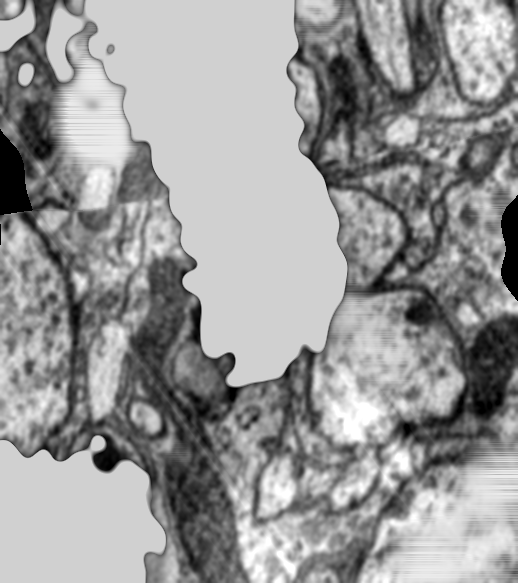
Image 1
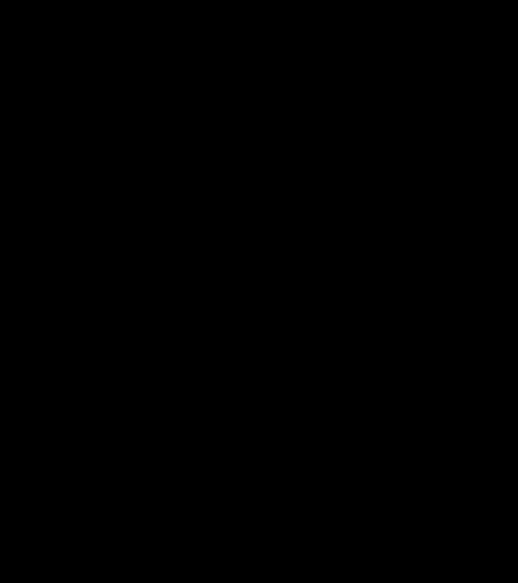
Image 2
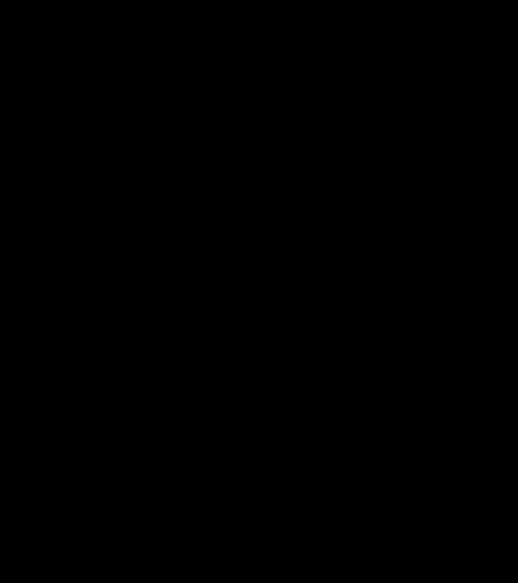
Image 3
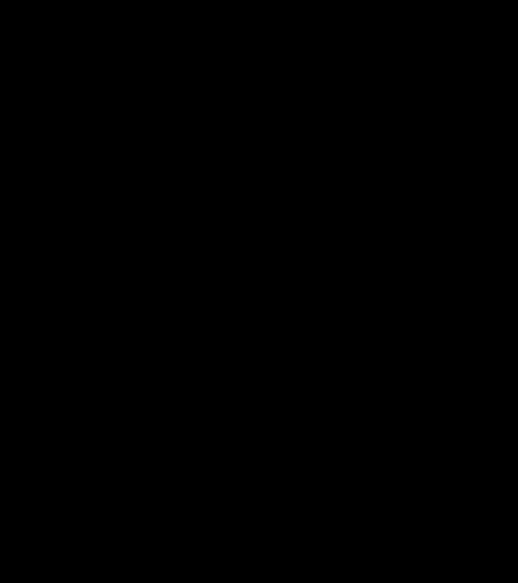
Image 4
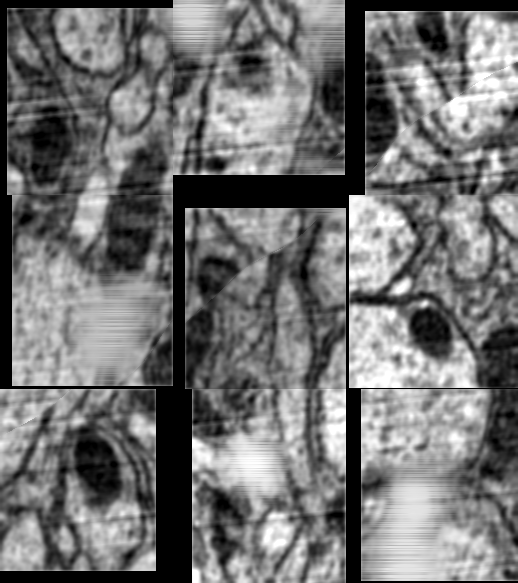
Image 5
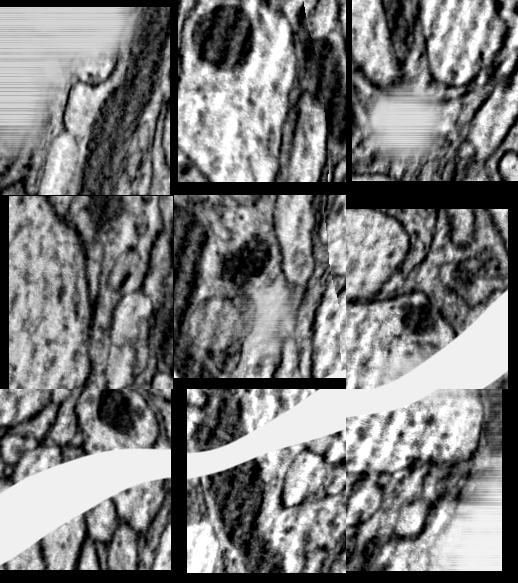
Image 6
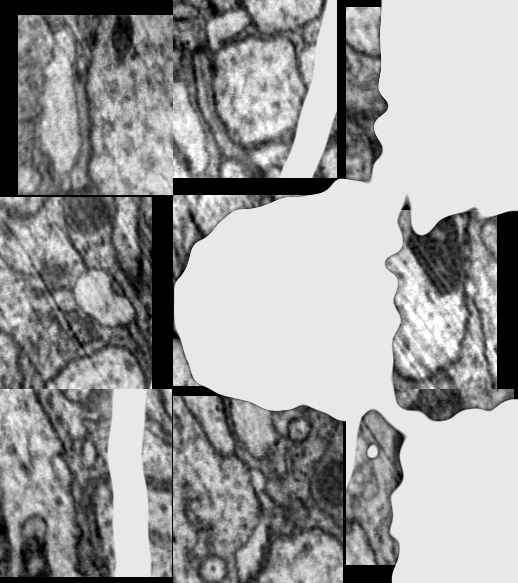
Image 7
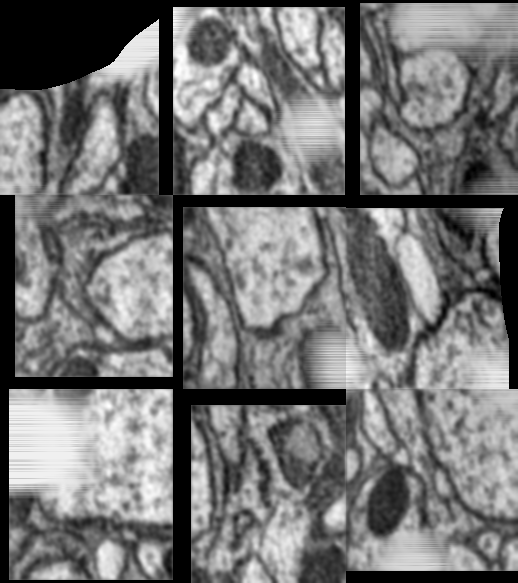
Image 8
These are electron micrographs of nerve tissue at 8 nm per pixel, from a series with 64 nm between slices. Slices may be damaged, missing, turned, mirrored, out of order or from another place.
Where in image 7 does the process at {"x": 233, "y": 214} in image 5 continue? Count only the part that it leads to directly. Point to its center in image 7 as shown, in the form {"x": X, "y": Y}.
{"x": 412, "y": 257}

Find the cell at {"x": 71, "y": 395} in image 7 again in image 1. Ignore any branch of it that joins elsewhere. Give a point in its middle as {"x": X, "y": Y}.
{"x": 358, "y": 478}

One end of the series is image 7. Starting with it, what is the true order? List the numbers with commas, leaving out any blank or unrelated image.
7, 1, 6, 8, 5

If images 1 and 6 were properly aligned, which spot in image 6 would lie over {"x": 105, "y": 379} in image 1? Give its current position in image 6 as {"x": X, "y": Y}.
{"x": 126, "y": 347}

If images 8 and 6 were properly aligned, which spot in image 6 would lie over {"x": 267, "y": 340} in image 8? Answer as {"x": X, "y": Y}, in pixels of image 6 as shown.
{"x": 240, "y": 225}

